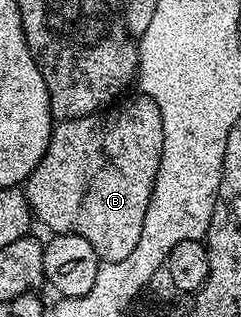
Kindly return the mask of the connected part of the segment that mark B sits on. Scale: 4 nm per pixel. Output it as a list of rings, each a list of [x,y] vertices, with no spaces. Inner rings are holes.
[[[139,93],[136,96],[128,103],[120,102],[93,114],[56,122],[51,128],[45,157],[41,157],[37,169],[33,169],[25,184],[31,214],[48,227],[48,232],[85,237],[85,241],[93,245],[100,260],[105,263],[121,261],[137,247],[147,198],[151,195],[161,161],[161,109],[157,109],[148,95]]]

